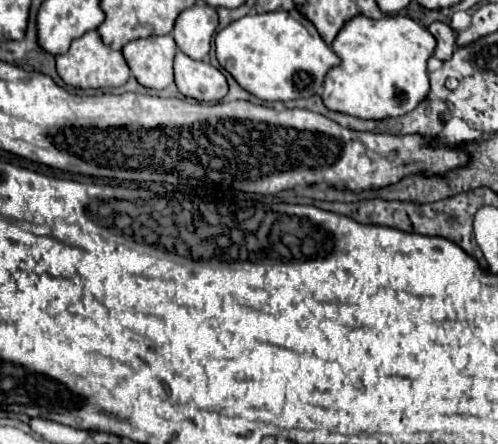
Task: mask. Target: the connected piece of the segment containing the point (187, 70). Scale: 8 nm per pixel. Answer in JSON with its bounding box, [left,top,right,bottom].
[175,51,227,103]

